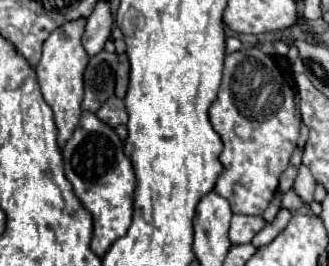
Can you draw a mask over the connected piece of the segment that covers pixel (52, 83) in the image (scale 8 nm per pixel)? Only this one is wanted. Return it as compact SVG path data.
M84 19L78 21L70 21L66 25L62 25L60 29L56 29L46 41L44 41L44 51L42 51L42 59L36 67L36 81L40 85L42 97L44 101L50 105L52 113L54 113L54 123L58 129L58 147L62 149L64 143L72 137L72 131L78 127L80 123L80 113L82 113L82 75L88 63L88 55L82 47L82 35L84 35Z

